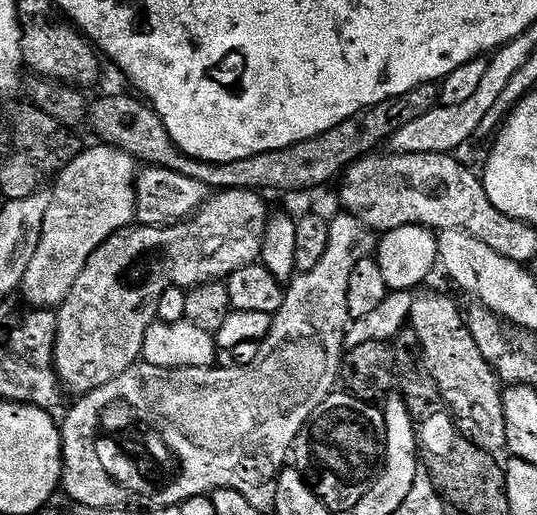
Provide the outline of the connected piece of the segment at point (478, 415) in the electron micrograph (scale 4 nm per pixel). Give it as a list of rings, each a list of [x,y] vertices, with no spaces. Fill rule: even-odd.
[[[426,292],[423,296],[418,294],[414,296],[408,324],[418,335],[422,357],[442,392],[445,407],[450,412],[454,411],[455,418],[462,423],[461,431],[486,452],[498,454],[500,450],[503,451],[506,448],[506,415],[502,405],[504,388],[490,369],[484,354],[480,354],[480,346],[476,346],[476,338],[472,338],[466,325],[463,309],[458,309],[457,302],[450,296],[441,296],[438,292]]]

